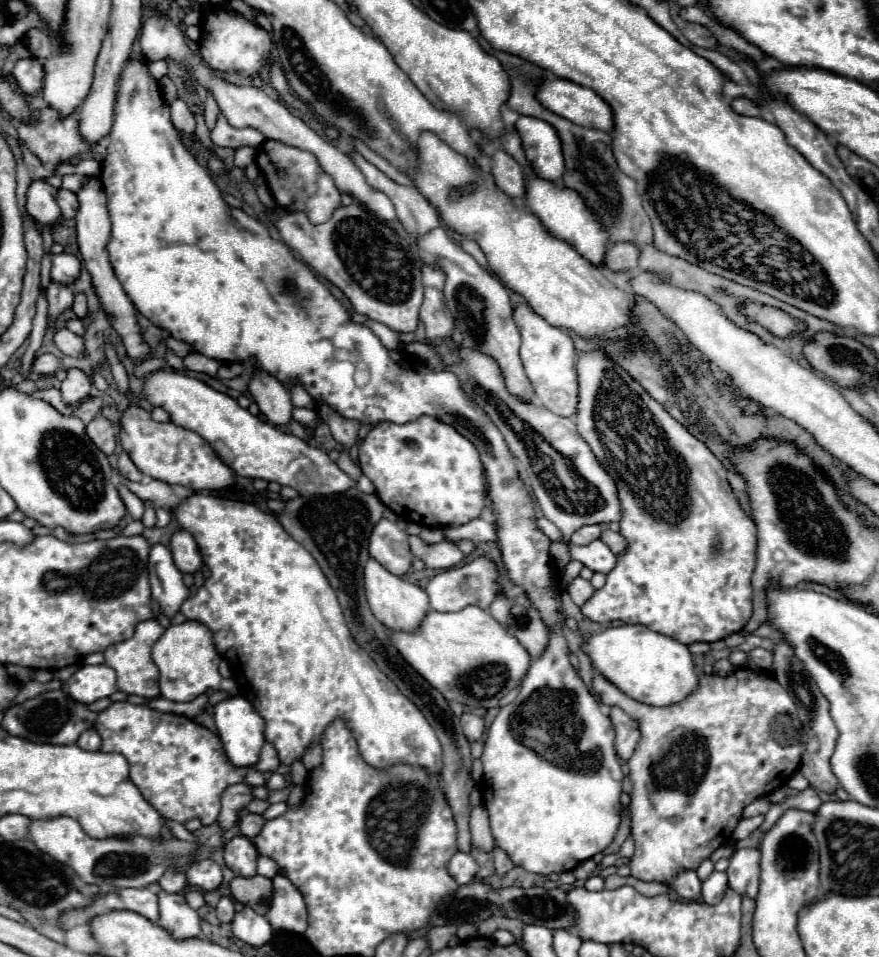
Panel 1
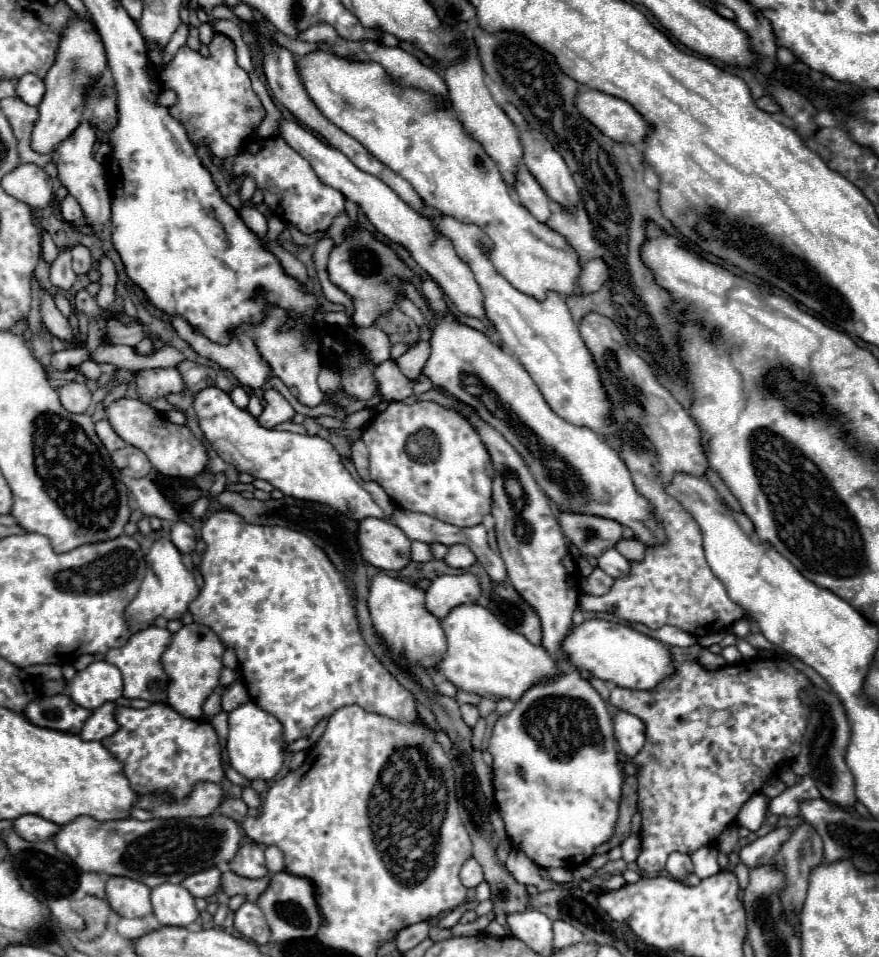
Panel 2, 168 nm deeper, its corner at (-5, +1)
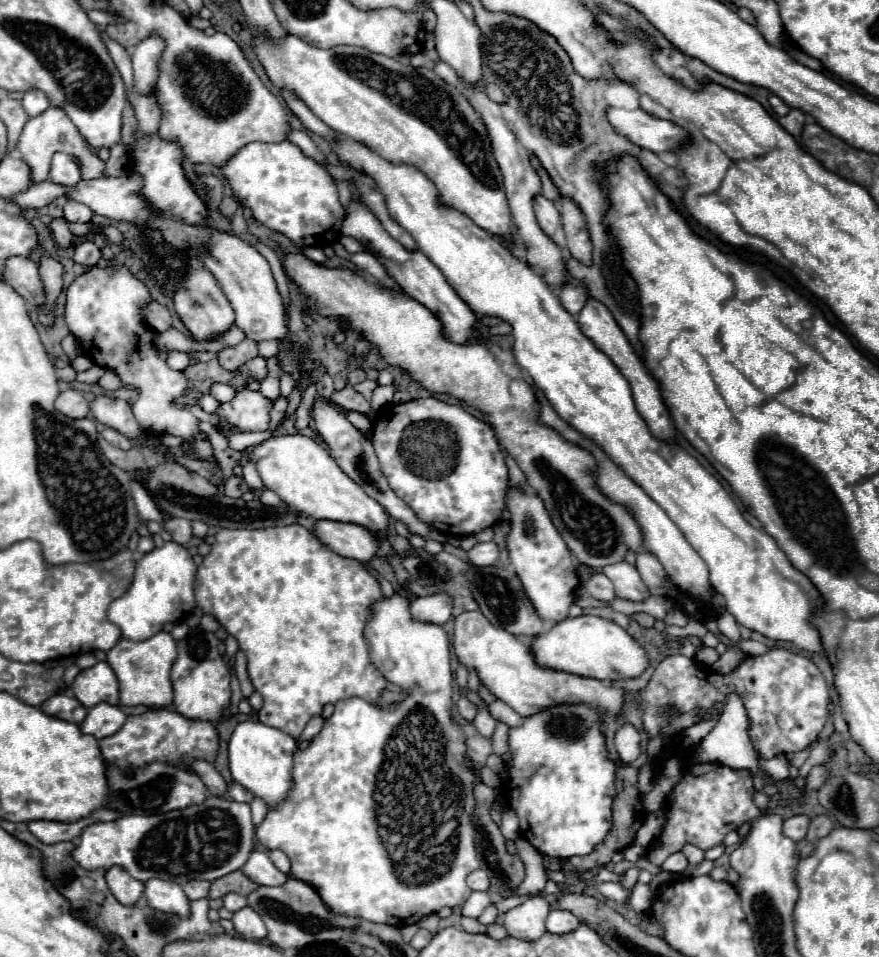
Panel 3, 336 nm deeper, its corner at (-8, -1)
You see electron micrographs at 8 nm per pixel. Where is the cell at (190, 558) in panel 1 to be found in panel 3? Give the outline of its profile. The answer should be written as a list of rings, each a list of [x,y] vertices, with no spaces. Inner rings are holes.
[[[168,518],[166,520],[166,530],[172,534],[172,540],[178,544],[188,544],[192,538],[192,526],[190,520],[178,520],[178,518]]]

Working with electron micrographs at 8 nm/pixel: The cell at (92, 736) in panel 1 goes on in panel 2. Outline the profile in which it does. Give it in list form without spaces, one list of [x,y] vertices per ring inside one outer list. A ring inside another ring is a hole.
[[[105,702],[97,710],[93,710],[93,714],[87,718],[85,726],[81,728],[79,736],[83,740],[103,740],[103,738],[111,736],[113,732],[117,732],[119,724],[115,722],[115,714],[113,714],[115,708],[114,702]]]

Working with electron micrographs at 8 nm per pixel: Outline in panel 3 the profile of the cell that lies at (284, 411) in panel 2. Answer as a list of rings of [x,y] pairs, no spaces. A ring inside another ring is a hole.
[[[240,390],[236,398],[228,404],[220,406],[222,422],[232,428],[224,428],[226,432],[260,432],[268,430],[270,414],[268,414],[268,398],[254,390]]]

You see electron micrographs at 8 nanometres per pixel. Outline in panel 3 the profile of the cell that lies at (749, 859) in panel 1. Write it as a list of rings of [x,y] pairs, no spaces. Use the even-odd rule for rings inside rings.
[[[792,816],[784,822],[784,836],[788,836],[790,840],[794,842],[800,842],[804,836],[806,836],[806,830],[808,830],[808,824],[810,824],[810,818],[806,816]]]

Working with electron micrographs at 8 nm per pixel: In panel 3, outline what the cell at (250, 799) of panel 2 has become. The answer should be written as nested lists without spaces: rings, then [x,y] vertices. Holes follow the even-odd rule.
[[[232,782],[230,786],[228,786],[228,794],[230,794],[230,798],[232,800],[236,800],[236,802],[252,802],[252,792],[248,792],[246,788],[242,788],[242,784],[238,784],[238,782]]]

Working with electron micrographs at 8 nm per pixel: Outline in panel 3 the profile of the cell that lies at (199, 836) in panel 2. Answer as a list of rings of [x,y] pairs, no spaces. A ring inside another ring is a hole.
[[[208,796],[200,806],[154,816],[122,816],[114,822],[90,824],[76,840],[72,858],[86,870],[122,866],[140,882],[162,878],[176,884],[188,880],[216,880],[240,870],[254,848],[250,804]]]

